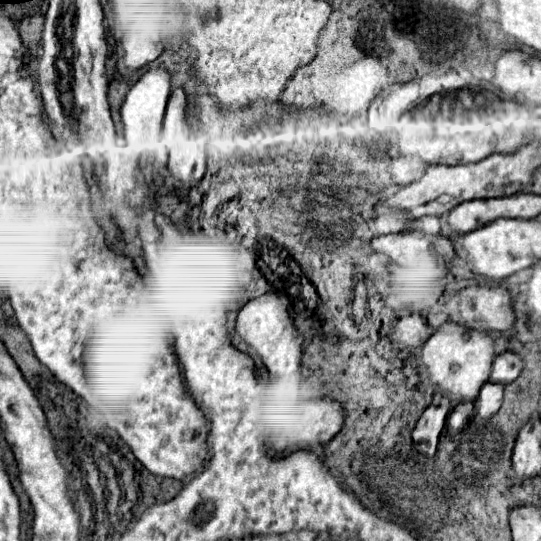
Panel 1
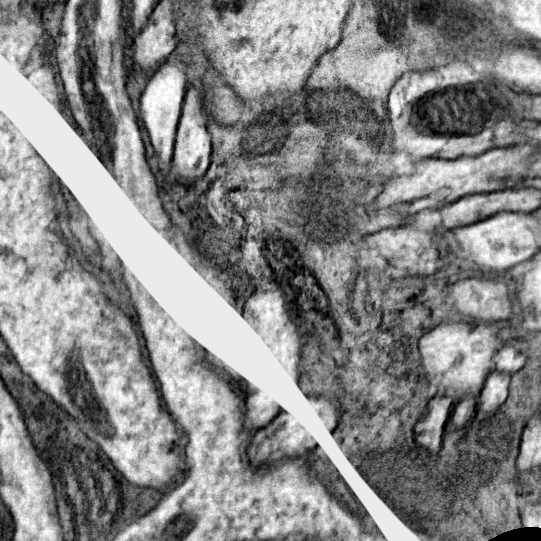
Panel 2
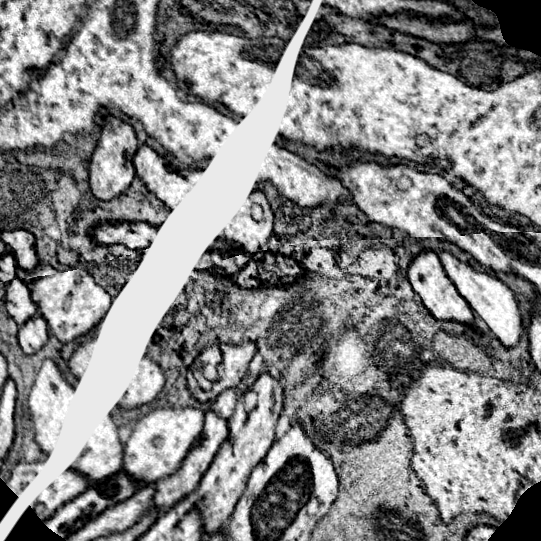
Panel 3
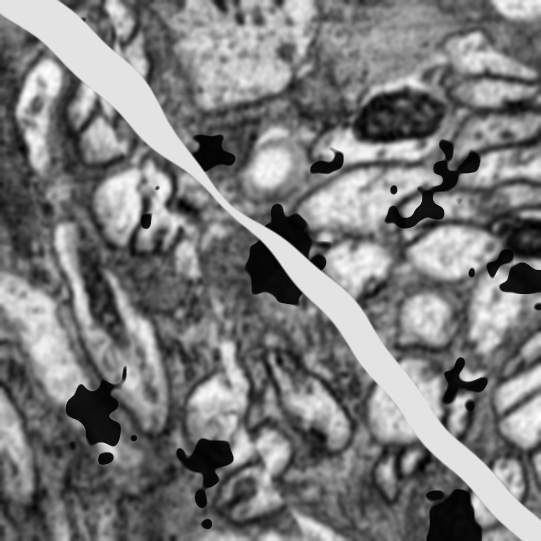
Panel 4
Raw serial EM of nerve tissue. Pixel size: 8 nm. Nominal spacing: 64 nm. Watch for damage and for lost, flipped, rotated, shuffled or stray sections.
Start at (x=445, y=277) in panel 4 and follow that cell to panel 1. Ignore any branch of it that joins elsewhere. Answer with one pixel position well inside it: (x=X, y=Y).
(x=506, y=246)

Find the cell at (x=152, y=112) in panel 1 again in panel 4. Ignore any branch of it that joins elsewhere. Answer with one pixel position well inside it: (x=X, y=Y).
(x=118, y=208)

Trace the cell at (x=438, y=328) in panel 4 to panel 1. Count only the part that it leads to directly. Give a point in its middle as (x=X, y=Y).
(x=490, y=307)

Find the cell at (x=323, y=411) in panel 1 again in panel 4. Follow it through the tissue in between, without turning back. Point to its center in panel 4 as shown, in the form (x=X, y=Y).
(x=254, y=493)

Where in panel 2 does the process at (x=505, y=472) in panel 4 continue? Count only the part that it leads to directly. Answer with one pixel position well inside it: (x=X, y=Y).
(x=536, y=447)

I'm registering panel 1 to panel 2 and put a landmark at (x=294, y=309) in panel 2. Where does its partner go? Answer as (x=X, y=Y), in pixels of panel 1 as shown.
(x=290, y=318)

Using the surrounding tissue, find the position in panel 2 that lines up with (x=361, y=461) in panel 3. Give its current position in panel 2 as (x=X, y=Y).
(x=367, y=76)

